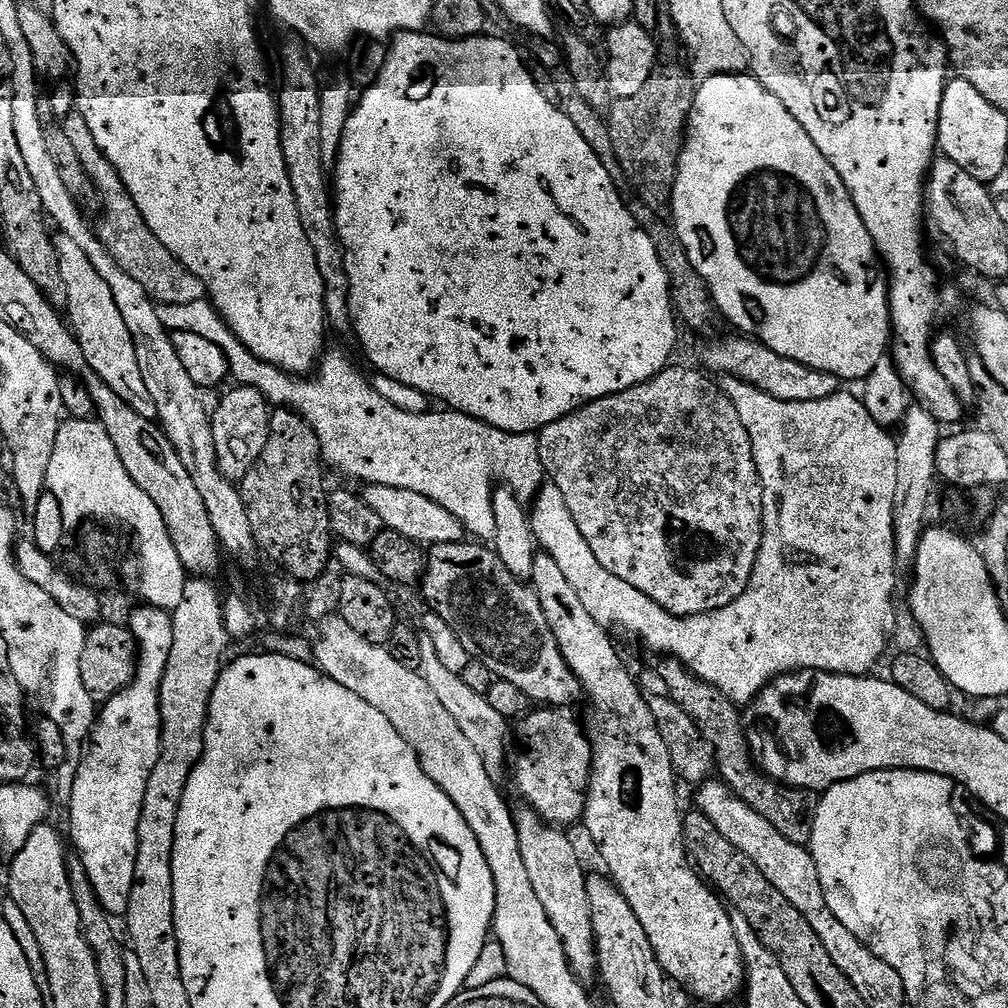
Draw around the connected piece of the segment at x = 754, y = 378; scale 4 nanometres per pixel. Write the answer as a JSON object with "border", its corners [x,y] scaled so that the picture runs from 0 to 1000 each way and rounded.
{"border":[[[737,331],[730,333],[710,337],[699,347],[698,357],[707,365],[707,370],[715,369],[715,374],[740,379],[776,399],[815,399],[815,395],[823,395],[834,388],[835,379],[827,371],[796,363],[796,359],[788,359],[788,355],[776,355],[776,351],[768,351],[768,347],[749,335]]]}

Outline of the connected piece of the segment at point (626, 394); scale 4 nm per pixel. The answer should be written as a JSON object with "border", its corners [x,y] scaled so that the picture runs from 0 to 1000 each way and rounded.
{"border":[[[658,365],[649,375],[613,391],[593,395],[566,409],[564,413],[559,413],[554,419],[546,419],[534,430],[536,453],[543,475],[552,480],[554,486],[558,486],[558,494],[562,494],[562,500],[565,502],[565,510],[569,510],[569,518],[573,518],[577,534],[581,534],[585,546],[589,546],[589,554],[593,554],[593,558],[597,558],[597,562],[601,562],[609,573],[625,577],[629,585],[637,585],[637,589],[657,601],[657,605],[678,612],[695,611],[719,603],[728,597],[728,593],[735,591],[748,569],[748,558],[754,549],[758,529],[756,478],[748,458],[744,431],[740,431],[740,423],[736,423],[736,415],[732,407],[728,407],[728,399],[724,399],[713,380],[709,376],[706,378],[705,372],[702,373],[697,373],[690,365]]]}

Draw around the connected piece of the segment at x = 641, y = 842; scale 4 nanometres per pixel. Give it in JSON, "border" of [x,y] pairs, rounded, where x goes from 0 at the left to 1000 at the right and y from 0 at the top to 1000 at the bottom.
{"border":[[[539,546],[533,547],[530,554],[530,565],[526,582],[532,588],[534,597],[538,597],[538,609],[542,609],[542,617],[546,617],[546,626],[550,628],[550,633],[554,637],[554,645],[558,645],[558,651],[565,661],[565,665],[573,673],[578,689],[583,690],[587,697],[587,715],[581,718],[581,729],[587,738],[587,775],[583,777],[583,795],[579,801],[577,818],[583,824],[585,832],[591,836],[591,841],[595,844],[595,849],[599,852],[602,868],[608,877],[614,881],[615,886],[625,895],[625,903],[633,907],[633,915],[637,915],[637,923],[641,923],[641,931],[645,931],[645,938],[649,938],[653,954],[659,959],[659,967],[664,973],[676,976],[681,983],[687,988],[691,988],[694,992],[699,992],[702,996],[718,996],[721,992],[726,992],[735,987],[736,981],[740,975],[738,967],[738,947],[734,941],[734,936],[730,930],[730,924],[726,918],[726,905],[720,900],[719,894],[699,874],[696,872],[693,864],[688,860],[688,854],[683,847],[683,840],[679,837],[679,810],[675,806],[675,794],[671,791],[671,778],[673,771],[671,763],[667,760],[665,744],[661,744],[661,736],[657,734],[657,728],[653,726],[653,720],[649,716],[649,708],[645,708],[645,700],[639,687],[636,686],[635,680],[632,679],[632,672],[623,668],[623,663],[619,660],[619,655],[615,652],[613,644],[607,640],[604,624],[593,621],[589,613],[581,606],[581,601],[573,593],[569,581],[565,581],[563,574],[560,572],[558,564],[555,563],[554,558],[546,554]]]}

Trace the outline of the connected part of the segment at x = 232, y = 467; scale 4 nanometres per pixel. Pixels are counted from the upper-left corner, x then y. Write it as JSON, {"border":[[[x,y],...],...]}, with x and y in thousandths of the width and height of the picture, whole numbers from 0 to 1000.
{"border":[[[241,383],[230,386],[218,397],[218,402],[209,410],[211,438],[214,440],[215,460],[218,468],[228,477],[237,478],[256,458],[256,450],[266,438],[266,418],[268,402],[265,395],[256,387]]]}

